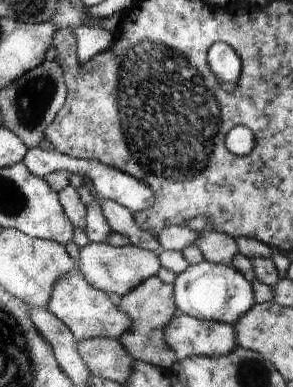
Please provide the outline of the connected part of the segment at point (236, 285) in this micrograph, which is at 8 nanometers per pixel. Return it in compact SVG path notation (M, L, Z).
M202 260L189 264L188 268L177 275L175 286L175 305L181 313L200 320L235 324L247 310L255 306L253 284L233 266L217 265Z

